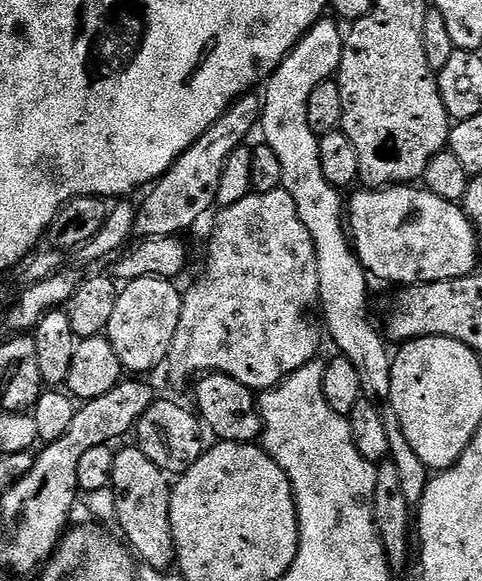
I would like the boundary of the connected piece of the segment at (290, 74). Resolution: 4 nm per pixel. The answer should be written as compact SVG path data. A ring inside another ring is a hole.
M321 18L312 29L310 29L305 36L293 46L292 49L288 51L288 55L284 57L284 61L273 70L271 76L268 77L266 83L263 85L262 91L262 115L259 117L258 128L261 132L264 131L264 136L262 136L263 143L270 146L270 150L274 150L274 154L278 158L279 164L282 165L282 187L286 190L286 194L290 194L290 198L294 198L294 210L298 210L298 216L302 220L302 224L306 226L306 230L310 232L310 236L314 239L315 254L318 258L318 278L319 278L319 292L320 292L320 310L324 312L324 320L328 328L328 332L331 338L334 340L337 348L336 350L341 354L349 358L350 362L357 367L358 374L360 375L361 385L362 385L362 398L366 399L372 406L374 410L381 415L381 423L383 423L386 438L389 439L389 459L391 459L395 466L397 467L397 473L401 481L401 489L404 492L408 504L413 506L418 506L421 502L422 494L425 493L425 488L428 485L430 479L430 470L425 466L418 454L414 453L414 450L410 447L410 442L407 441L405 434L402 431L402 424L398 419L398 414L395 413L395 409L392 404L392 399L390 398L390 374L392 373L392 354L391 351L388 352L389 345L385 340L385 337L374 328L373 324L367 319L368 318L368 283L370 283L367 272L361 265L360 259L356 256L356 251L351 245L351 241L346 229L346 222L344 219L344 211L346 208L346 200L342 195L341 189L330 186L330 182L326 182L326 174L322 174L322 158L320 157L320 137L314 134L314 130L310 130L310 121L306 119L306 102L310 102L310 94L314 90L314 86L322 86L322 82L333 79L340 71L340 63L342 62L342 50L344 49L344 37L345 33L340 32L341 25L337 23L335 19L328 20L329 18Z

